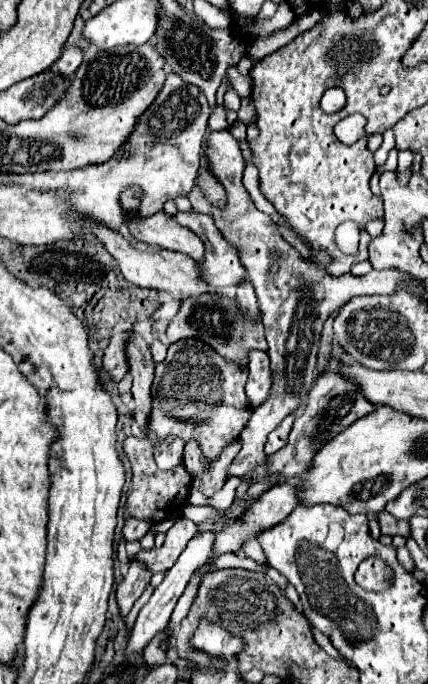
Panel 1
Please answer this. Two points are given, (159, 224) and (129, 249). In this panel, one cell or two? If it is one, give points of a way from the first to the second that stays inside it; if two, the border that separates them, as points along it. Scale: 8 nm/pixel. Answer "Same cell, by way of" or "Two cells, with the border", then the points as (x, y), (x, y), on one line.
Two cells, with the border (133, 239), (160, 248), (165, 248), (166, 250), (181, 252), (182, 254), (191, 256), (194, 260), (199, 261)

